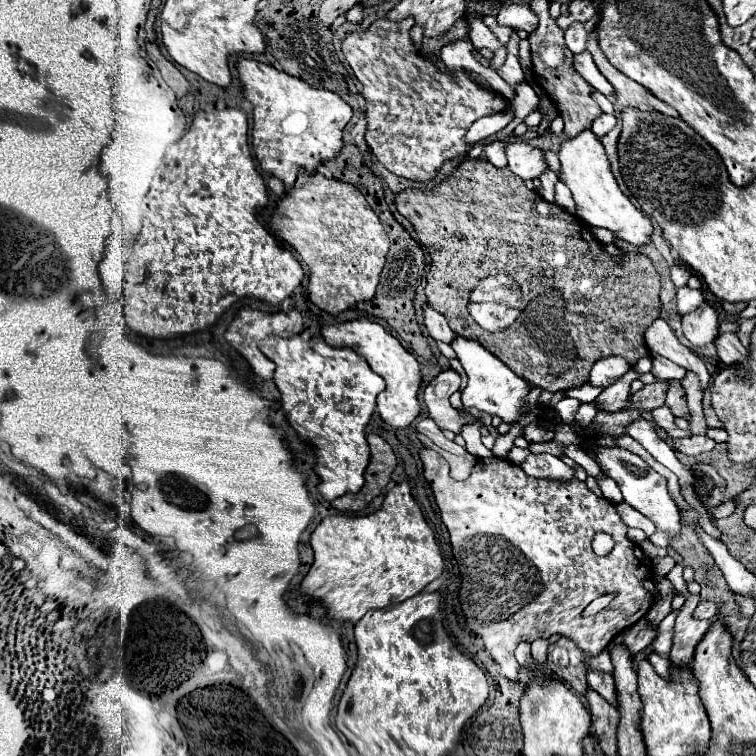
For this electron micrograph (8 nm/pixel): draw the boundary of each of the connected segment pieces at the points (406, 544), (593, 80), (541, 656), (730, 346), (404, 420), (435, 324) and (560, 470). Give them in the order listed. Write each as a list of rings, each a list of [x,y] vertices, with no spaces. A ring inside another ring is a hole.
[[[408,482],[396,484],[380,510],[368,516],[326,516],[312,532],[314,564],[302,580],[302,594],[322,600],[334,620],[358,622],[368,610],[404,602],[422,592],[442,570],[442,554],[412,498]]]
[[[580,52],[580,54],[576,54],[574,56],[574,68],[576,68],[576,72],[594,88],[594,90],[598,90],[598,92],[602,92],[606,98],[610,98],[610,96],[614,96],[614,88],[612,88],[612,84],[600,74],[600,70],[596,68],[596,64],[594,64],[594,60],[592,60],[592,56],[590,56],[590,52]]]
[[[548,640],[532,642],[532,656],[536,662],[546,662],[546,648],[548,648]]]
[[[720,334],[716,338],[716,350],[718,350],[718,356],[720,360],[726,364],[726,366],[734,366],[734,364],[742,364],[744,360],[748,360],[748,350],[740,344],[738,336],[736,334]]]
[[[358,318],[344,324],[334,324],[322,328],[322,336],[330,346],[348,346],[356,350],[360,356],[364,356],[370,364],[370,368],[380,374],[386,382],[386,390],[378,394],[376,398],[376,410],[380,418],[392,426],[392,428],[408,428],[414,418],[420,414],[420,402],[418,402],[418,390],[422,384],[422,372],[420,364],[414,354],[410,354],[392,334],[388,334],[378,322],[372,322],[368,318]]]
[[[428,304],[424,306],[424,324],[426,324],[426,328],[434,340],[446,342],[446,344],[454,342],[456,334],[450,330],[446,318],[442,314],[438,314],[434,308],[430,308]]]
[[[528,454],[528,458],[520,464],[520,468],[534,478],[550,478],[550,480],[574,478],[574,468],[564,464],[560,458],[552,454]]]

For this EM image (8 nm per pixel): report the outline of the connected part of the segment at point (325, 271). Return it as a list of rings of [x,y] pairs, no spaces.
[[[301,169],[294,188],[286,194],[286,198],[278,202],[270,220],[270,228],[278,238],[286,240],[310,268],[308,296],[310,302],[316,304],[320,310],[328,314],[340,314],[358,302],[366,302],[374,298],[390,242],[378,216],[374,214],[374,210],[370,208],[370,204],[366,202],[366,198],[360,194],[356,186],[340,180],[324,178],[318,172],[309,175]]]

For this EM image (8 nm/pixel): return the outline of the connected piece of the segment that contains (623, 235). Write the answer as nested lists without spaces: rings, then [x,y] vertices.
[[[584,130],[580,136],[566,140],[558,152],[560,164],[562,164],[562,182],[570,188],[574,202],[576,202],[576,216],[586,222],[588,226],[598,226],[598,228],[608,228],[614,232],[616,238],[632,244],[632,246],[646,246],[650,242],[650,236],[654,232],[654,226],[650,218],[636,208],[628,196],[620,190],[612,168],[610,160],[606,156],[604,146],[600,140],[590,132]]]

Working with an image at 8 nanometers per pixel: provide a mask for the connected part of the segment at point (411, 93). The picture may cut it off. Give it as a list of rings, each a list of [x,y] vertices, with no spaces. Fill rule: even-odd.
[[[412,17],[404,18],[400,22],[392,20],[376,20],[366,32],[348,34],[342,42],[342,52],[352,66],[358,82],[360,94],[366,100],[366,142],[378,162],[390,170],[392,174],[412,180],[412,182],[430,182],[440,166],[446,160],[464,162],[468,159],[470,146],[464,142],[464,134],[472,126],[474,120],[507,110],[507,103],[503,96],[476,84],[470,80],[468,72],[454,70],[450,72],[446,64],[442,64],[436,56],[426,56],[412,40],[410,29],[415,24]]]

